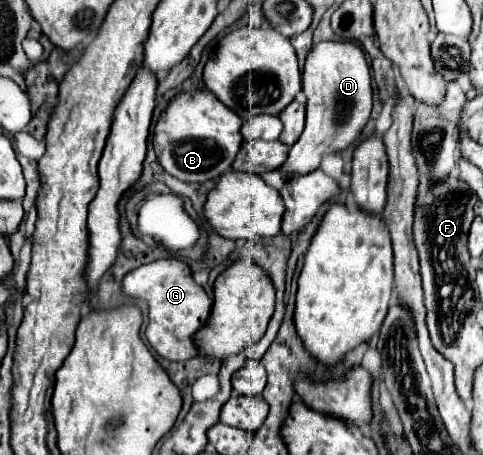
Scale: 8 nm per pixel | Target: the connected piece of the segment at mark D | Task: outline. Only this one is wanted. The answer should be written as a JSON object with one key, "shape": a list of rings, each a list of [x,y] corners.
{"shape":[[[318,43],[312,47],[312,51],[308,53],[306,65],[304,65],[304,93],[308,97],[306,103],[306,129],[300,135],[300,139],[292,145],[290,155],[286,159],[286,163],[282,165],[282,177],[284,181],[290,179],[290,175],[304,175],[310,173],[314,169],[320,167],[320,159],[324,153],[338,153],[344,147],[352,145],[358,137],[362,127],[366,125],[368,117],[370,117],[370,109],[372,109],[372,85],[370,85],[370,69],[368,63],[364,59],[362,49],[358,49],[352,43]]]}

